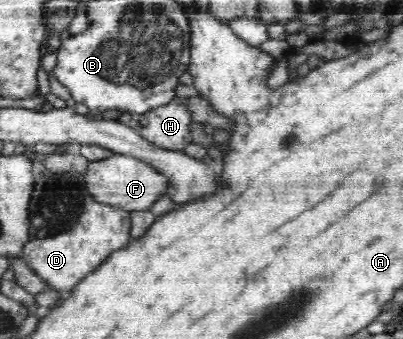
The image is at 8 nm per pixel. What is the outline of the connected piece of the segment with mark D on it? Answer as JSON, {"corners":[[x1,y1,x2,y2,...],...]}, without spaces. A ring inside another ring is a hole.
{"corners":[[46,170,44,173,34,175,34,179,34,193,28,206,29,241,23,247,23,259,36,275,49,284,49,287,59,292,71,293,75,285,79,285,79,282,83,281,89,273,95,272,95,269,98,269,113,251,119,251,129,245,130,213,95,201,86,193,80,181,81,177,75,171,51,173]]}

